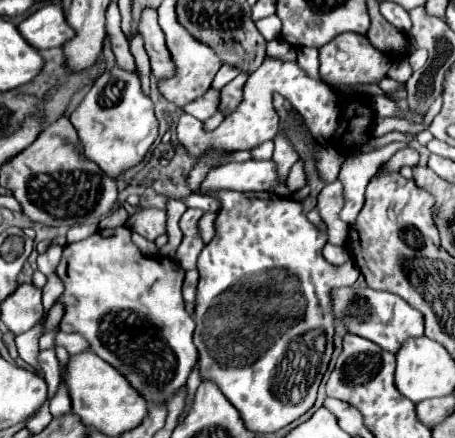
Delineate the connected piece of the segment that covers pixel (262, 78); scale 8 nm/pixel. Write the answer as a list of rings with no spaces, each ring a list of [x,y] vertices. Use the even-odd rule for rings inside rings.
[[[266,58],[264,66],[260,66],[246,82],[244,86],[244,100],[238,106],[236,112],[232,112],[224,122],[214,130],[214,132],[204,132],[202,122],[193,116],[182,112],[176,127],[177,138],[180,144],[188,148],[188,152],[200,160],[202,152],[208,148],[222,148],[222,150],[248,150],[254,148],[256,144],[262,144],[266,140],[272,140],[278,132],[278,116],[272,108],[272,94],[280,92],[287,96],[287,100],[295,100],[295,108],[302,115],[305,124],[309,128],[313,137],[320,144],[327,146],[330,144],[330,136],[336,128],[338,120],[338,100],[334,92],[316,78],[310,78],[298,62],[288,62],[288,60],[278,60],[278,58]]]

